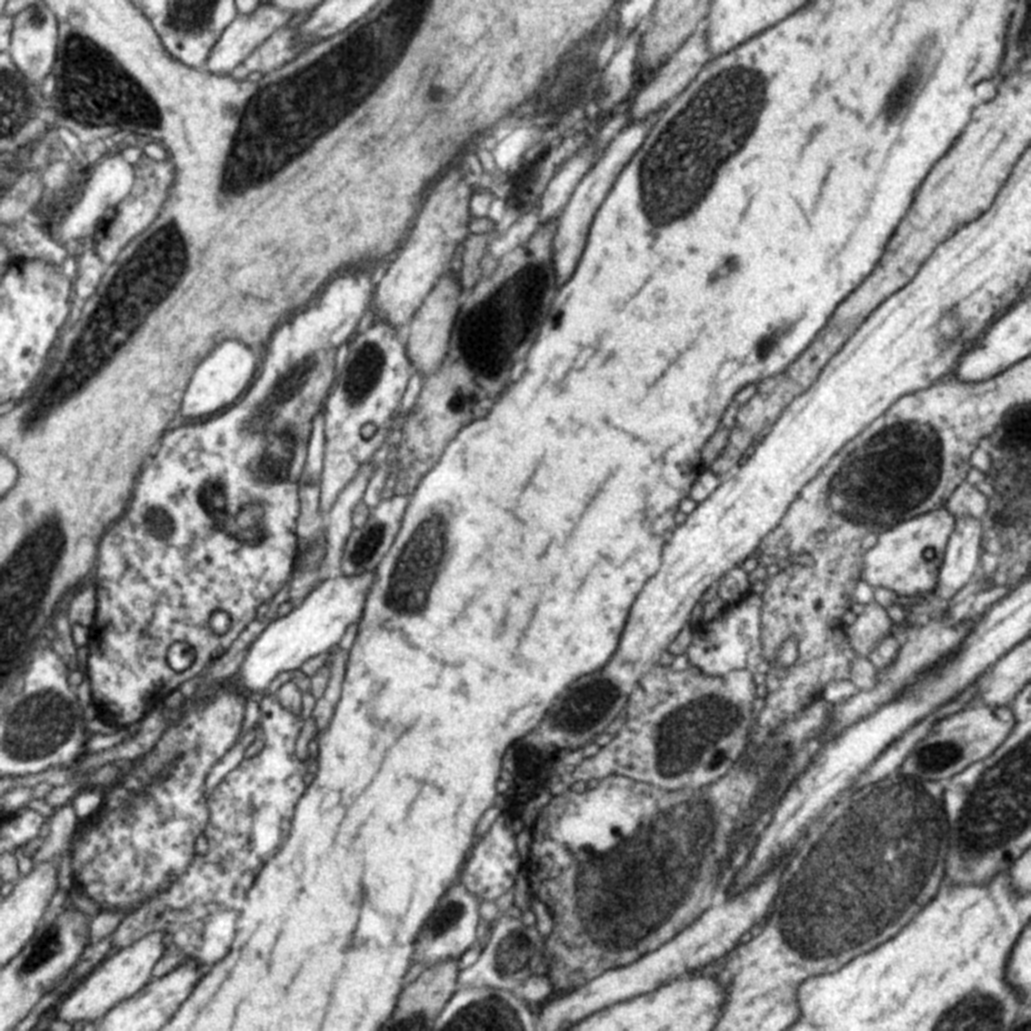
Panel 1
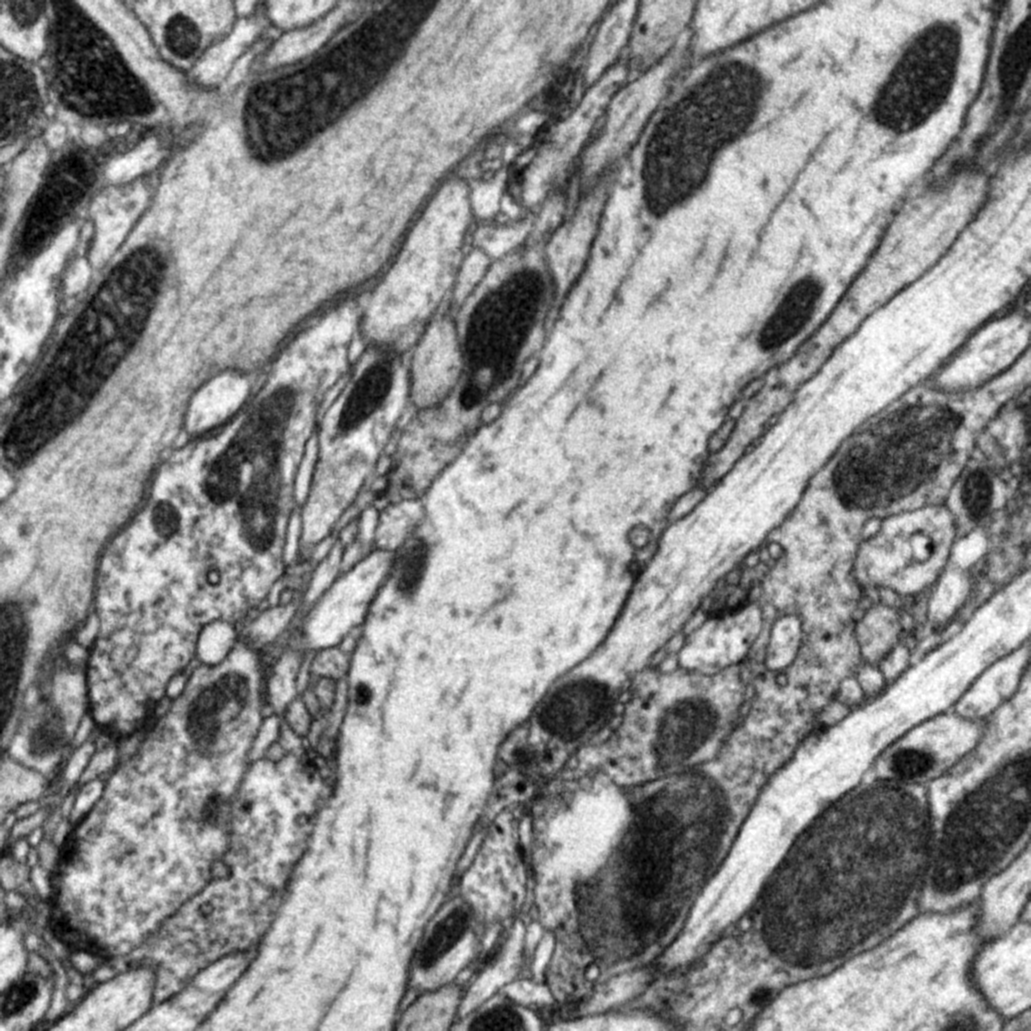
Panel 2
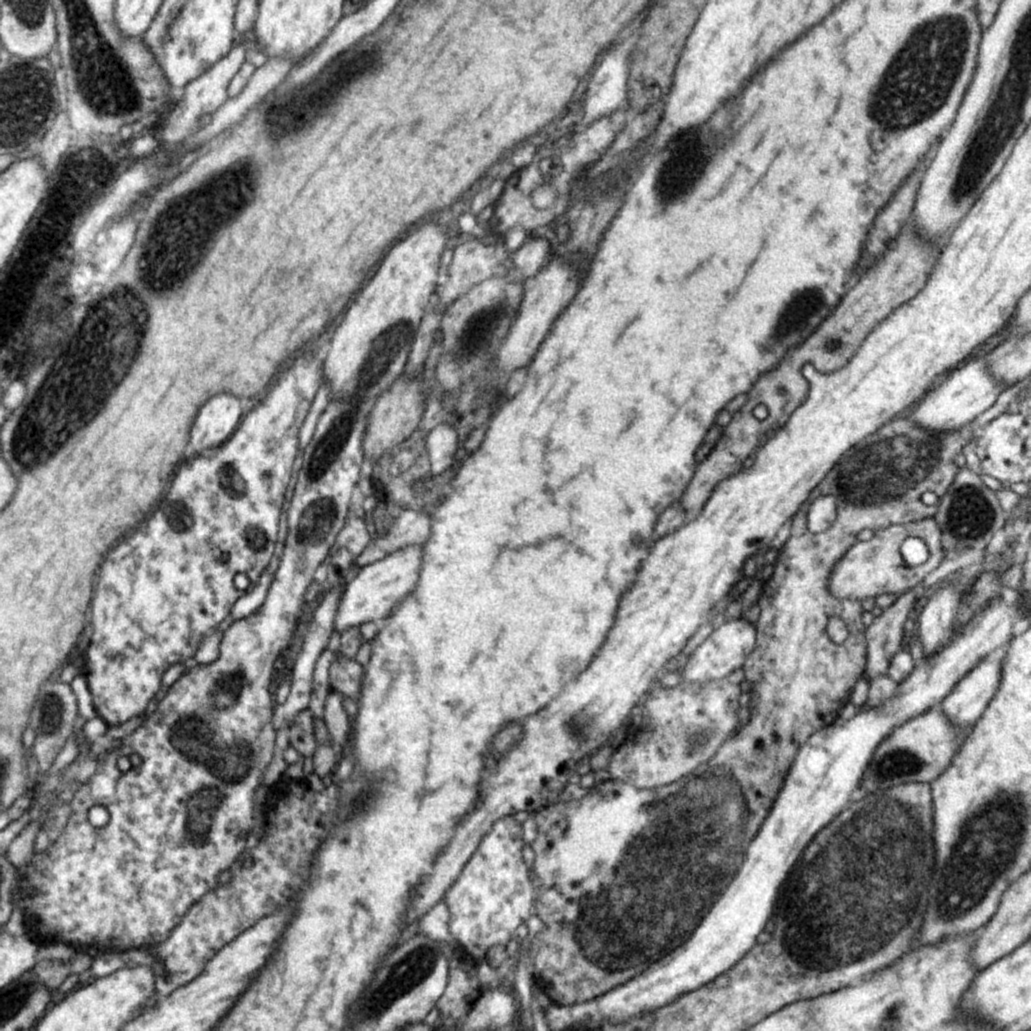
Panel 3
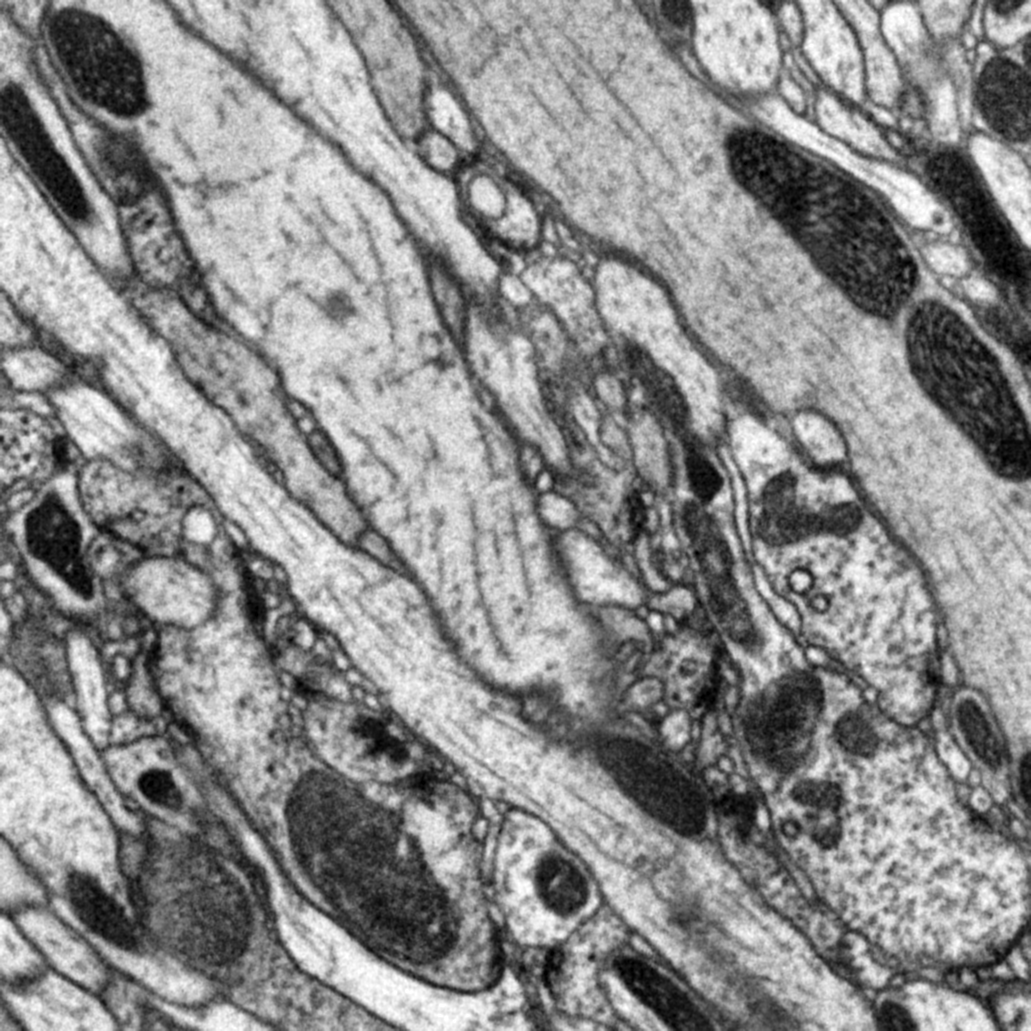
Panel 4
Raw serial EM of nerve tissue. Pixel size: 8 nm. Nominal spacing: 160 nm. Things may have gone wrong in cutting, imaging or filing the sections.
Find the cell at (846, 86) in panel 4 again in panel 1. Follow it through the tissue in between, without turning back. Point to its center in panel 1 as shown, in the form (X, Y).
(191, 2)

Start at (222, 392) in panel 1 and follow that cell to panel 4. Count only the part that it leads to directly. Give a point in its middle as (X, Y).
(818, 436)

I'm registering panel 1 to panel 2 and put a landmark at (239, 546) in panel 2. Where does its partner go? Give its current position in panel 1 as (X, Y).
(243, 545)

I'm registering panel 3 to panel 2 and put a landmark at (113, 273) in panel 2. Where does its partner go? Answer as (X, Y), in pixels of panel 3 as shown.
(126, 272)

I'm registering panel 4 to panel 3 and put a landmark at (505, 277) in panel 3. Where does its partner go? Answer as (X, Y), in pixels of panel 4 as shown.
(518, 277)

